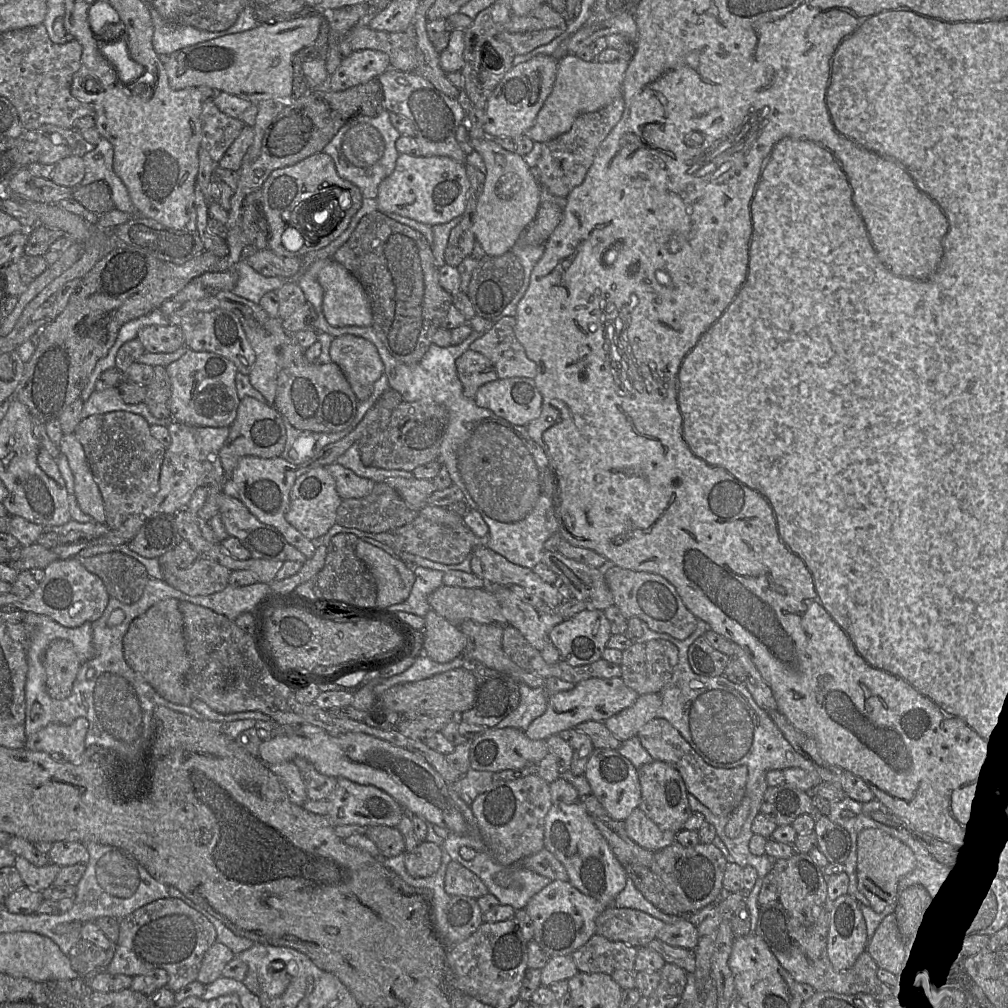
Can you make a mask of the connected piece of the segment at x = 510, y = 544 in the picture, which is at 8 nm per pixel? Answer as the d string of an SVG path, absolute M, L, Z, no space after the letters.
M472 331L459 345L439 347L431 344L423 358L412 365L399 362L385 347L378 347L381 360L387 366L388 376L383 373L374 383L372 394L366 400L358 402L351 425L333 433L309 432L295 428L282 417L286 443L280 456L291 464L310 460L325 446L352 432L389 388L399 392L405 402L422 400L441 404L448 411L449 424L437 461L447 469L453 484L460 488L464 501L471 509L478 511L488 525L488 536L483 540L485 545L510 562L533 569L542 563L544 543L559 532L555 507L555 476L549 458L531 439L526 426L514 425L489 409L479 407L474 399L464 396L456 360L481 336L481 333Z

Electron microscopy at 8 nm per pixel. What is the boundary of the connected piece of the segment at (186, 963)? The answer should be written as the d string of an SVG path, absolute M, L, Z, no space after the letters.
M167 897L146 904L119 921L120 931L114 955L106 968L111 974L130 977L146 974L154 969L162 969L168 975L167 987L173 992L180 990L197 979L201 961L207 949L216 942L214 926L199 912L184 901Z

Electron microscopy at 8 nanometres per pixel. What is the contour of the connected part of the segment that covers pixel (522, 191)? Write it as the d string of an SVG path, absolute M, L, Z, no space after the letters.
M494 138L471 139L470 143L474 151L482 156L486 166L485 183L476 207L473 233L486 255L500 256L511 251L524 229L534 220L541 204L541 187L524 157L504 149Z

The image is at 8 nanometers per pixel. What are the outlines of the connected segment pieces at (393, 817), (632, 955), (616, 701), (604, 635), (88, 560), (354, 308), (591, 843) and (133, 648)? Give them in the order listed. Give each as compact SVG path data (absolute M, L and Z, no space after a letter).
M343 777L337 778L337 785L327 800L330 803L328 819L336 825L356 824L368 826L397 827L403 813L403 807L389 794L372 785L360 785Z
M595 934L571 956L579 972L612 975L616 970L634 971L637 954L637 947Z
M621 677L590 678L579 682L572 690L548 695L546 711L532 721L524 733L532 740L546 740L583 722L603 722L634 704L638 696L633 689L625 685Z
M586 609L554 626L550 633L551 643L558 649L561 660L570 666L583 666L601 659L611 636L611 625L602 610Z
M121 552L76 558L89 572L100 577L110 597L126 605L140 599L149 580L145 566Z
M330 260L320 270L318 281L323 288L322 311L330 325L372 326L368 295L360 281L343 265Z
M580 801L551 806L545 817L544 848L564 865L568 881L576 889L607 907L626 886L626 870Z
M173 598L159 601L136 617L123 638L123 652L126 663L160 696L176 704L190 705L194 698L185 682L190 662L185 649L179 602Z

